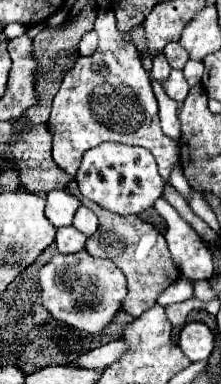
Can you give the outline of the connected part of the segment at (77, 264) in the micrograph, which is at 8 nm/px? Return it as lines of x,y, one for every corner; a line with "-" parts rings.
86,250
74,254
56,254
40,270
40,286
42,304
54,318
90,334
100,334
106,328
126,296
126,278
122,270
112,260
94,258

